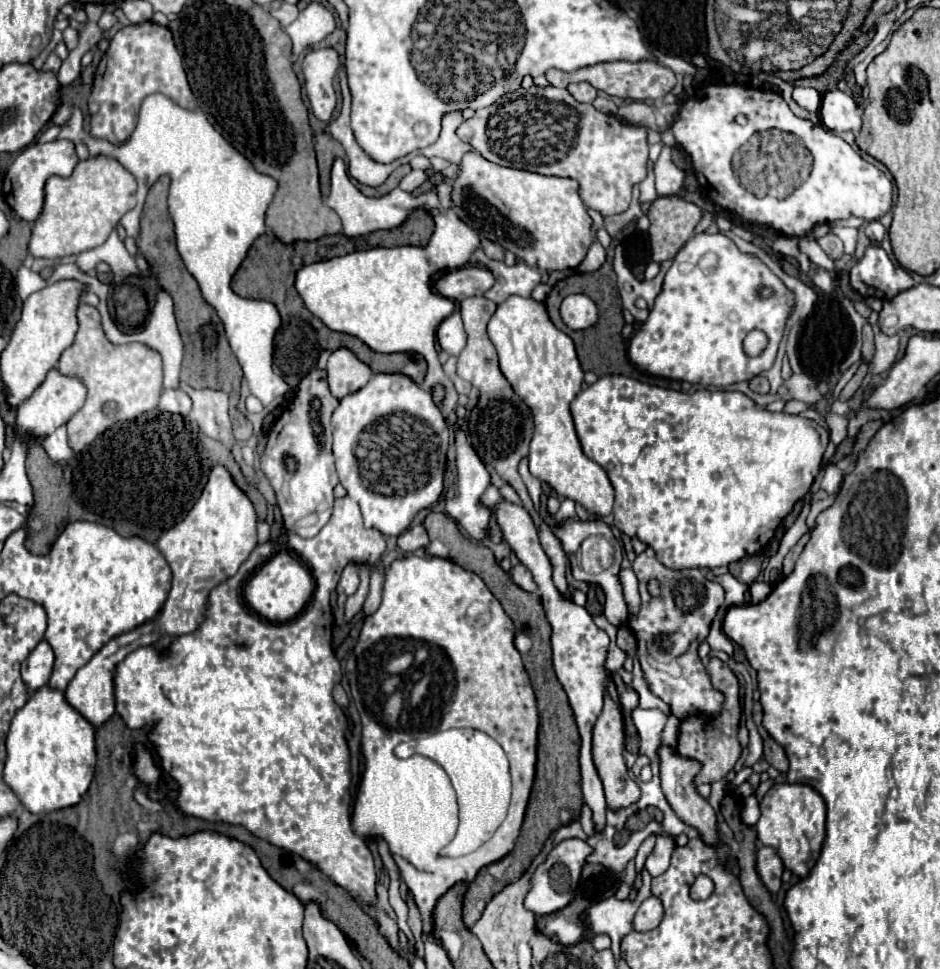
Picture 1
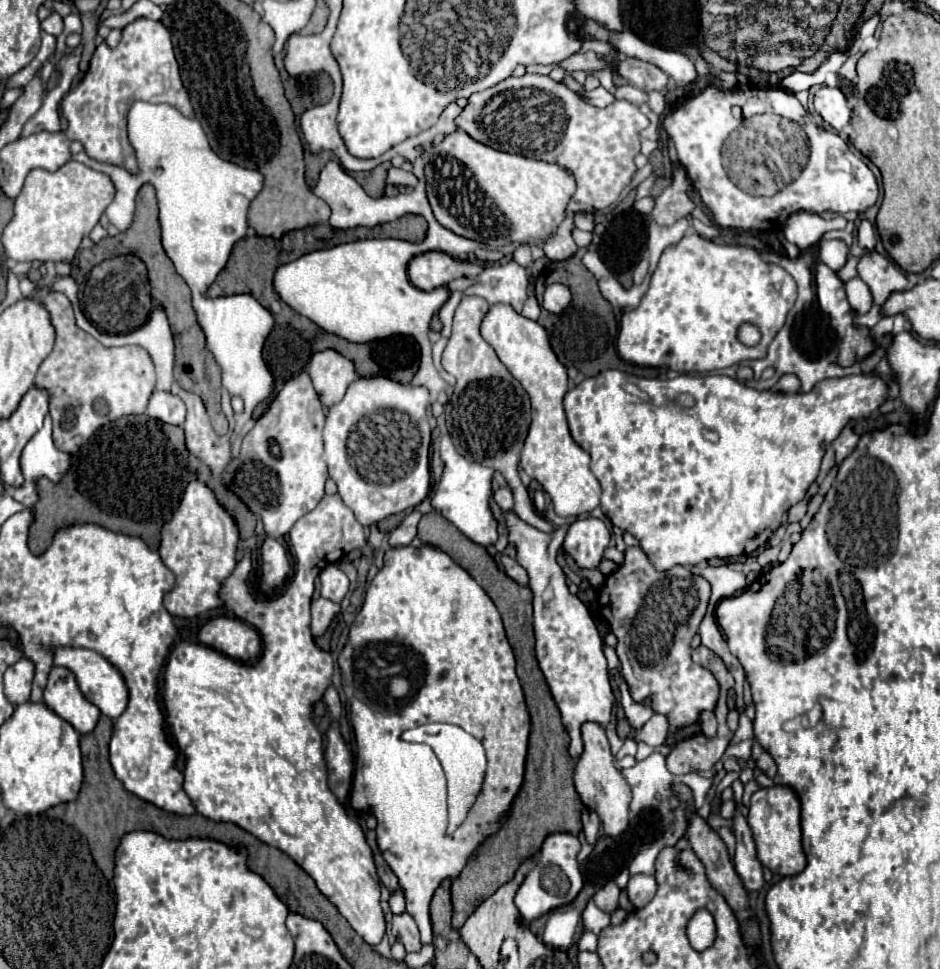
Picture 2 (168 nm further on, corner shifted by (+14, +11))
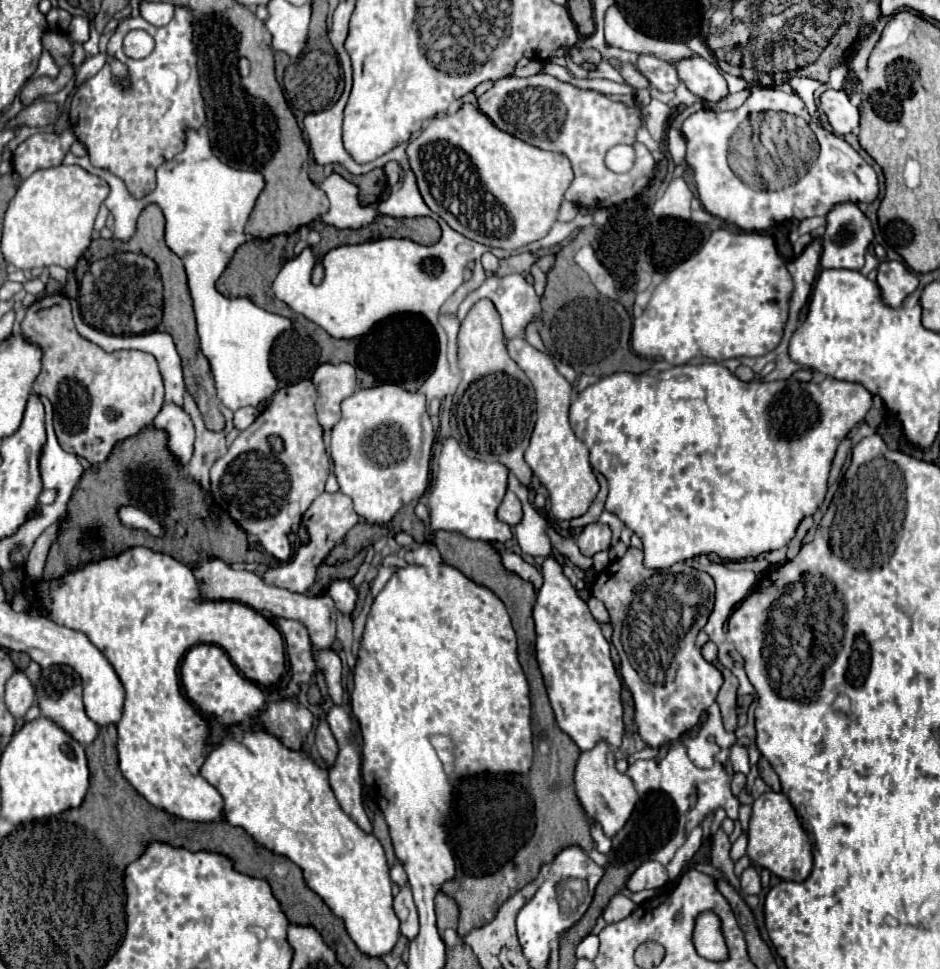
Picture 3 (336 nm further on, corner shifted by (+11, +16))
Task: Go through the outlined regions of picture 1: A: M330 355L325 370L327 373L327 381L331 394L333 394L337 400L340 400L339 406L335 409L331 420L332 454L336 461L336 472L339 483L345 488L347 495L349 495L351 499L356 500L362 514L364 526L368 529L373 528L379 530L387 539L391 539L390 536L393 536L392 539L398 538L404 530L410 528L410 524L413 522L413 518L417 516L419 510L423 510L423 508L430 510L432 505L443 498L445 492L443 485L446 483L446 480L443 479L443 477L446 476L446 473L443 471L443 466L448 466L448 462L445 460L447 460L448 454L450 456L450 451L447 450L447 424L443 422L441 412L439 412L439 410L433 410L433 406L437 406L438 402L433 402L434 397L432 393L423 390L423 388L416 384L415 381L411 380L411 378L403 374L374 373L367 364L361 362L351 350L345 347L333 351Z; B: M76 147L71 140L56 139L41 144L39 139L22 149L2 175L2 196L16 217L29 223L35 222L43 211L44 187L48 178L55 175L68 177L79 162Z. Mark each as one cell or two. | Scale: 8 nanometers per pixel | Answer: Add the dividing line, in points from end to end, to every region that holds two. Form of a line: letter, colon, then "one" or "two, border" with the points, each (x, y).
A: two, border (374, 373), (363, 387), (348, 393), (340, 401)
B: one

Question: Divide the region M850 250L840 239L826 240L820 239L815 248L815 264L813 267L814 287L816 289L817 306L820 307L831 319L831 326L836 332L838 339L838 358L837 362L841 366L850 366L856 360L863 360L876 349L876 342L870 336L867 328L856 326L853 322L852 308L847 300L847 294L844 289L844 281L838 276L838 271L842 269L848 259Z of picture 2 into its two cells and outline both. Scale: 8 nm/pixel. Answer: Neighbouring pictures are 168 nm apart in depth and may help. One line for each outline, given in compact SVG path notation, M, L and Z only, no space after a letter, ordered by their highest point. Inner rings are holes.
M820 239L820 241L816 243L816 259L824 262L825 266L828 266L835 272L842 269L844 263L848 259L848 254L850 254L848 246L845 246L845 243L840 241L840 239Z
M815 259L813 267L814 287L816 289L817 306L820 307L831 319L831 326L836 332L838 339L838 358L837 362L841 366L850 366L856 360L863 360L867 355L870 355L876 349L876 342L870 336L867 328L856 326L853 322L852 308L847 300L847 294L844 289L844 281L839 278L838 273L833 269L824 265L818 259Z

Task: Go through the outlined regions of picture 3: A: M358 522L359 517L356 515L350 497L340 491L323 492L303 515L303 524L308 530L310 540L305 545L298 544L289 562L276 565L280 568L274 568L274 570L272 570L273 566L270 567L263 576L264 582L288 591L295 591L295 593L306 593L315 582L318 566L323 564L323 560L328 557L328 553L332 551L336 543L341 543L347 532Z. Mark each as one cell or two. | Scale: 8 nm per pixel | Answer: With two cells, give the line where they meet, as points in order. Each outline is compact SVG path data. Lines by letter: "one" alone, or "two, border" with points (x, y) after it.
A: one

